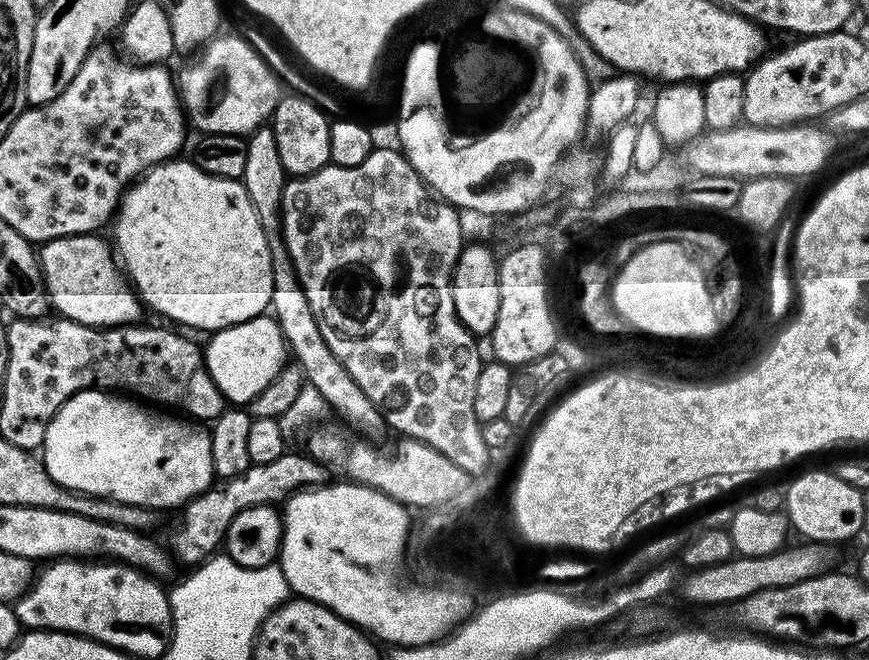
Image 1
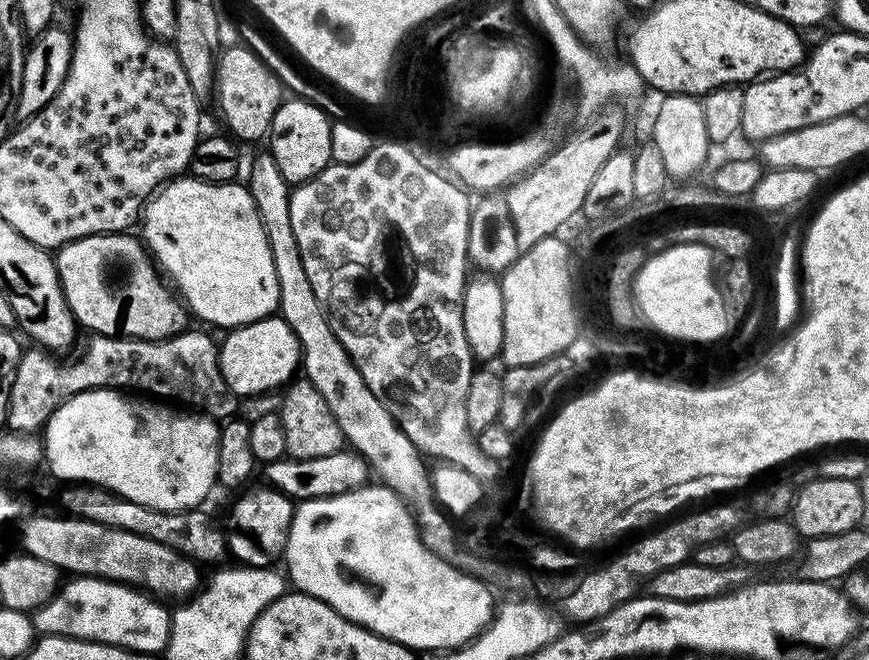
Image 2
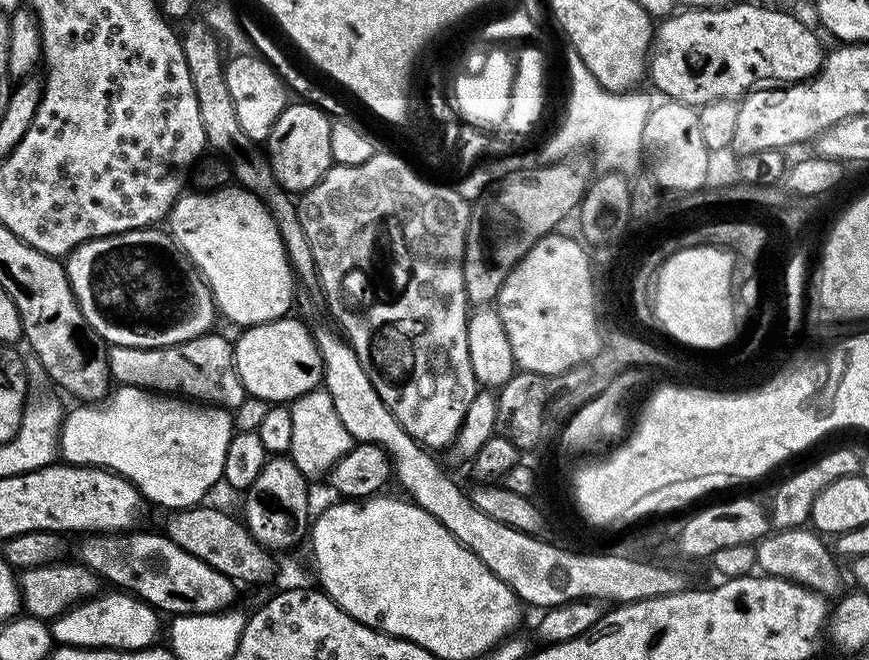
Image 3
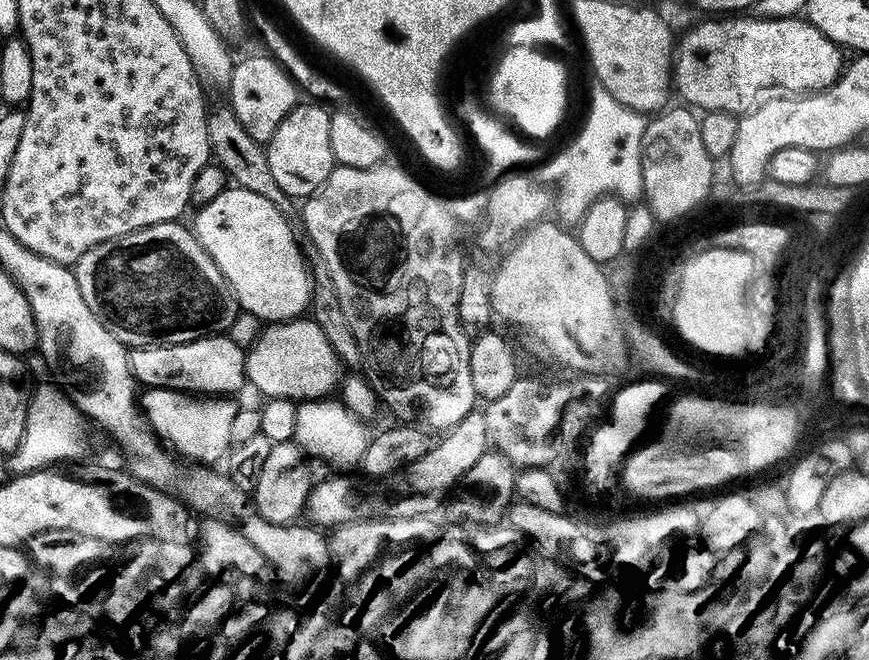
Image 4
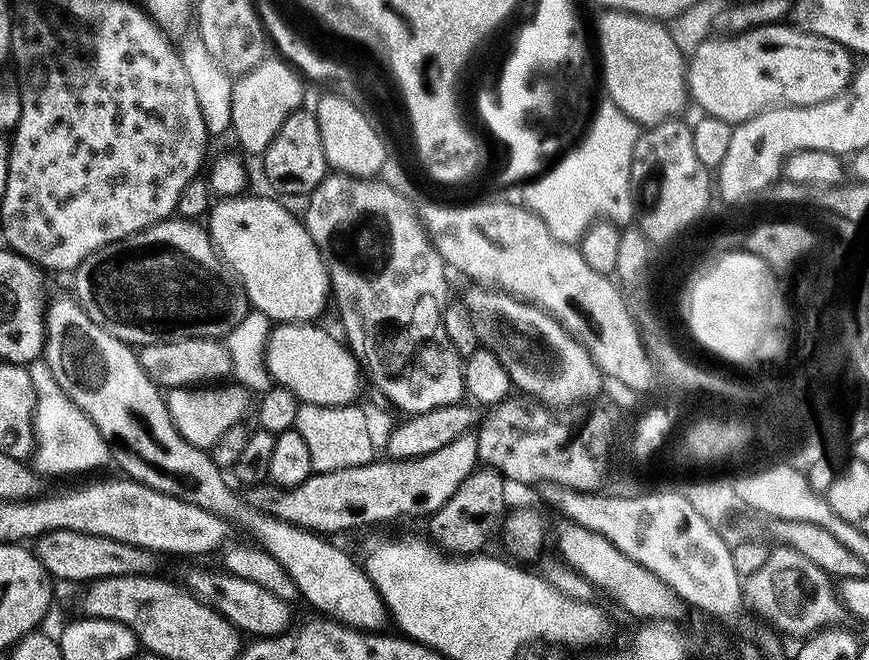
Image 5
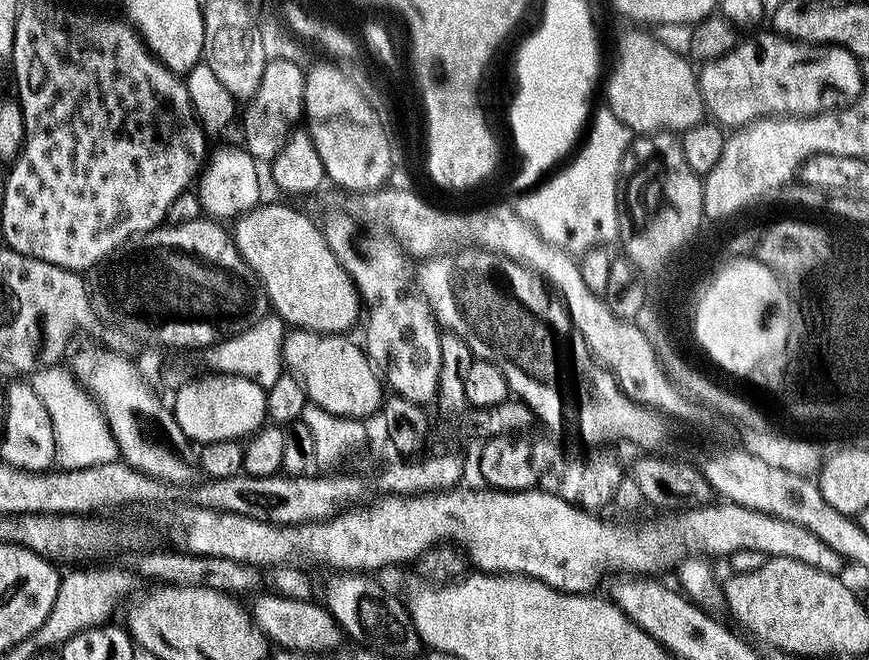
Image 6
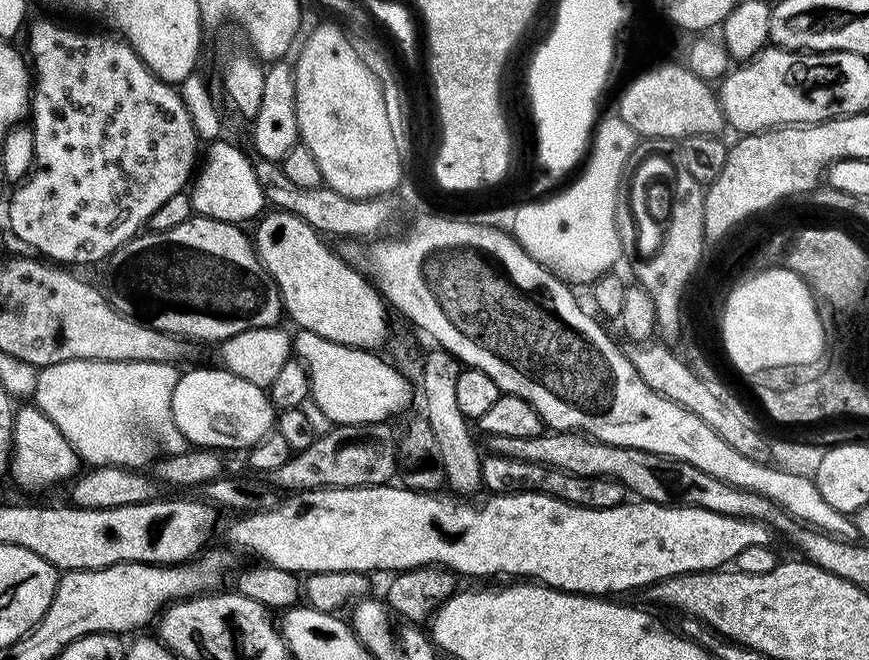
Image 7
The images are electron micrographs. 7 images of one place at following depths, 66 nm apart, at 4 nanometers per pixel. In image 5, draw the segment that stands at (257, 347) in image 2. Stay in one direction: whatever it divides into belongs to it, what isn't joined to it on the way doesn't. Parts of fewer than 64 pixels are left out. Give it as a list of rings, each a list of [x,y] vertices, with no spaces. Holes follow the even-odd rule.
[[[277,323],[269,334],[264,358],[272,380],[279,387],[288,388],[300,404],[342,407],[351,405],[360,392],[362,369],[351,348],[332,338],[319,323]]]

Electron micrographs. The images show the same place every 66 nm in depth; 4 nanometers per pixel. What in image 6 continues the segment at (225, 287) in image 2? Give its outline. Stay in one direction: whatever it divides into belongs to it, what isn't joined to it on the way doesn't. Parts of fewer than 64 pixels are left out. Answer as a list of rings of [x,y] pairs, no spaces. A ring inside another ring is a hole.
[[[261,203],[259,206],[252,208],[249,212],[242,213],[236,217],[231,225],[230,233],[233,242],[236,244],[242,259],[245,260],[252,268],[252,273],[260,282],[260,287],[264,290],[264,295],[268,298],[271,311],[280,316],[284,320],[285,325],[291,326],[296,330],[307,330],[309,332],[322,332],[325,334],[344,334],[349,330],[348,327],[352,324],[352,296],[354,300],[354,285],[348,278],[348,271],[338,262],[338,258],[334,258],[334,254],[330,250],[330,246],[324,241],[324,233],[304,212],[299,212],[296,208],[291,208],[288,204],[267,204]]]

